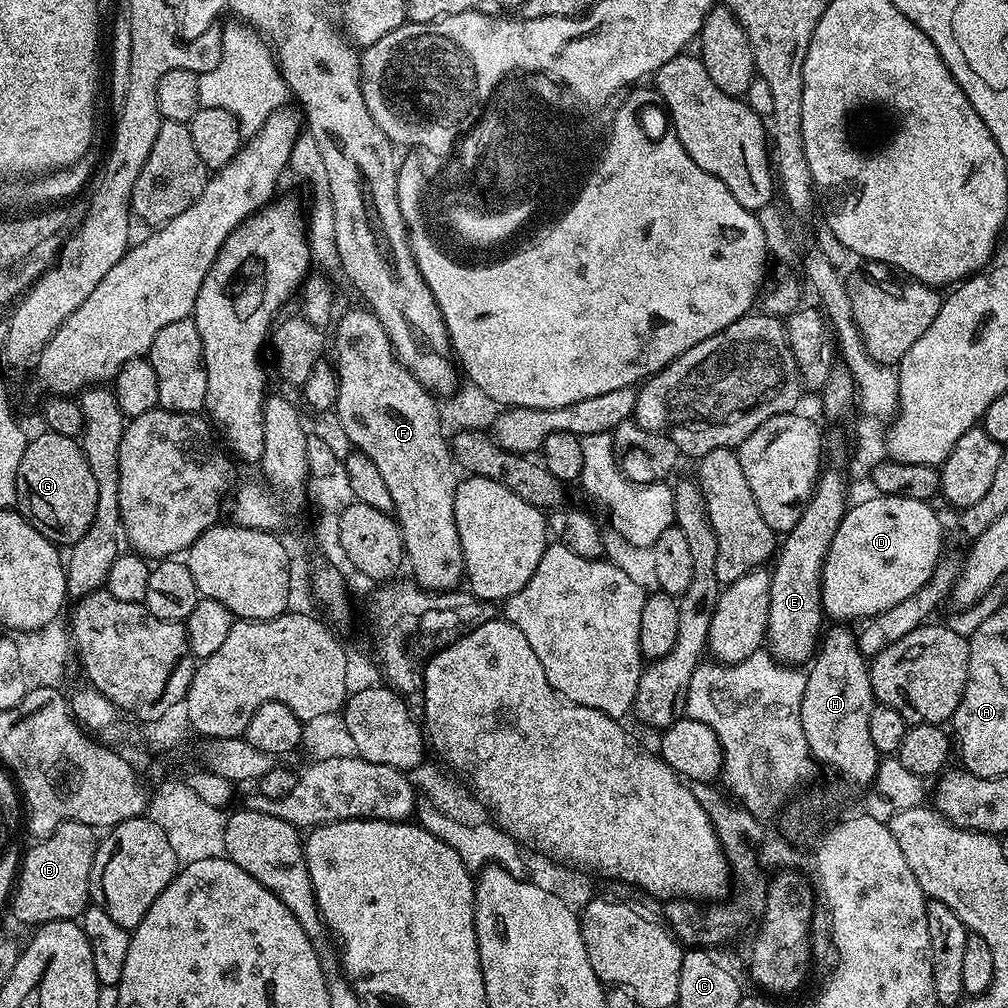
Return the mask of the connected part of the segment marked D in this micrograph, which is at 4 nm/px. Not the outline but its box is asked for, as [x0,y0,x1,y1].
[820,494,942,622]

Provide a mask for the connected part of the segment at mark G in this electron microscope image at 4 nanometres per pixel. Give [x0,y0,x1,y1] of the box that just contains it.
[16,430,98,546]

